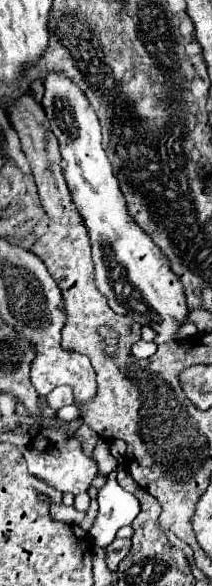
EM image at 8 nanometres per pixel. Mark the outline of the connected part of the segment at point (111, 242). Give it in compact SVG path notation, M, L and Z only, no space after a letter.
M48 72L44 78L44 96L42 96L44 112L52 124L54 134L58 136L58 146L62 150L62 166L64 166L64 178L68 182L68 188L72 190L72 198L84 218L86 228L90 230L90 242L92 242L92 258L96 264L96 284L98 290L106 296L108 306L116 314L132 316L138 324L150 326L156 332L154 342L164 344L178 338L180 326L188 320L188 306L184 296L184 286L180 284L178 276L170 270L166 256L156 248L156 244L132 222L132 218L126 212L126 200L118 188L118 180L112 174L110 160L102 148L102 132L98 118L88 104L84 92L62 72Z

